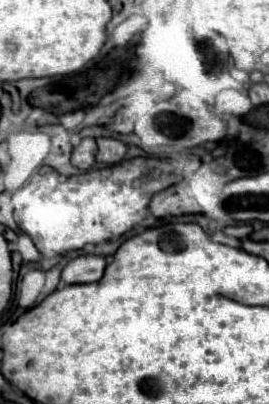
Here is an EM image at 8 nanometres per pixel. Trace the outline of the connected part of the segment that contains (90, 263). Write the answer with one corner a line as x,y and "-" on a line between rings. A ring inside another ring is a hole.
79,256
63,268
61,282
63,284
99,282
105,272
105,266
107,266
107,262
103,256

